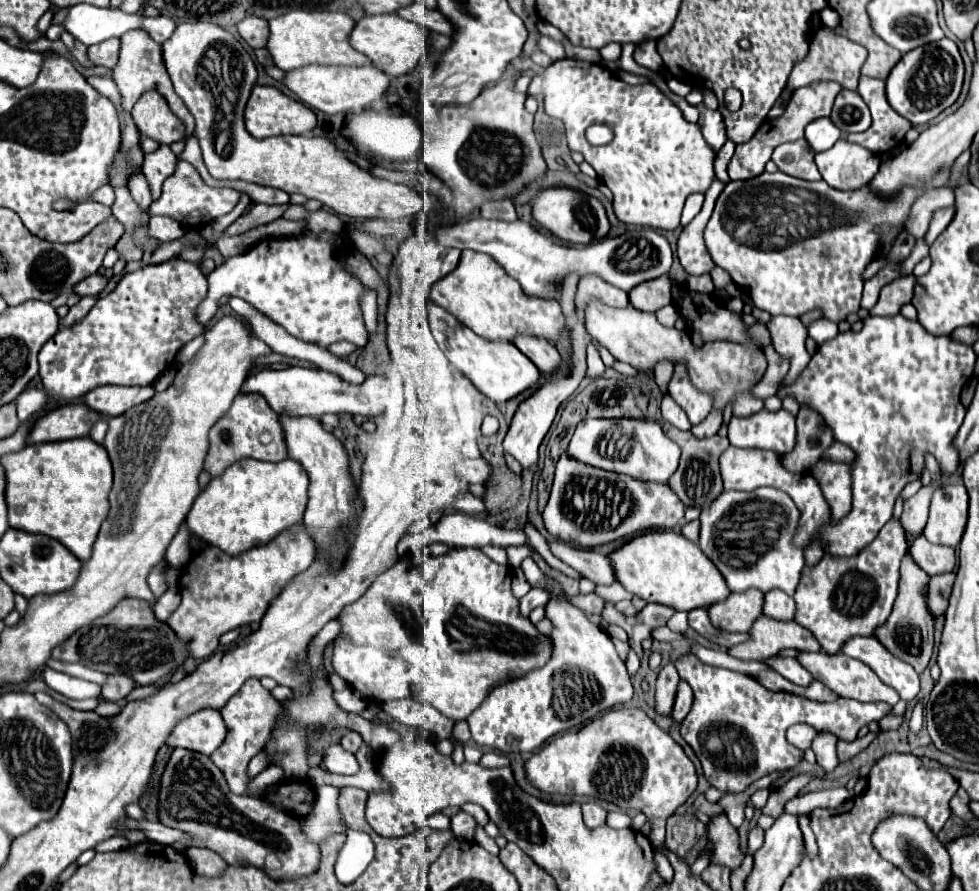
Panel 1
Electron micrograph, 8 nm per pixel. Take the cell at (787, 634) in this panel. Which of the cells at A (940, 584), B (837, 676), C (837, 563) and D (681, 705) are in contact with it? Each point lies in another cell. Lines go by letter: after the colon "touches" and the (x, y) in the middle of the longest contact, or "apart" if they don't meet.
A: apart
B: touches (810, 651)
C: touches (811, 633)
D: apart

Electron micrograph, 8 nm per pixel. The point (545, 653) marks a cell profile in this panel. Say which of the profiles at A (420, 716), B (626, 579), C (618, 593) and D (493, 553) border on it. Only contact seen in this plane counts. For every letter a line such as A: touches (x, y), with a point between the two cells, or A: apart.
A: touches (422, 704)
B: apart
C: apart
D: touches (493, 559)

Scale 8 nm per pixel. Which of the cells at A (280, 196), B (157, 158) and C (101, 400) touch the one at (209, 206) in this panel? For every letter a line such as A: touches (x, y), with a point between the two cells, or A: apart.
A: touches (209, 184)
B: touches (164, 179)
C: apart

